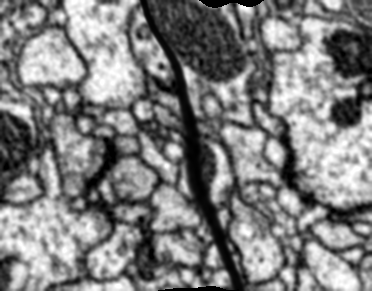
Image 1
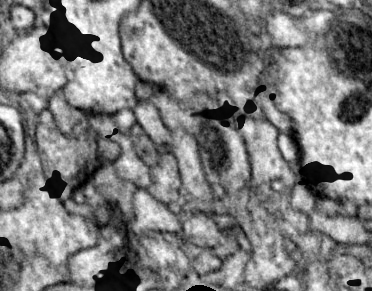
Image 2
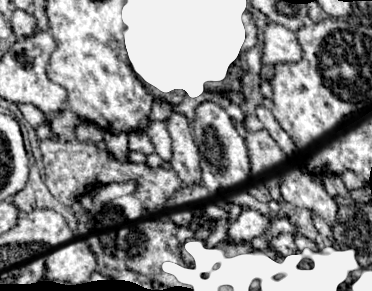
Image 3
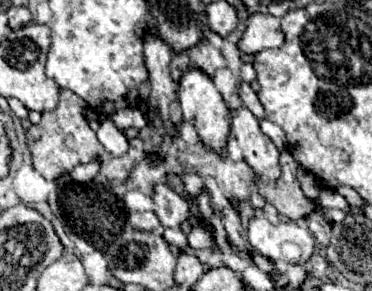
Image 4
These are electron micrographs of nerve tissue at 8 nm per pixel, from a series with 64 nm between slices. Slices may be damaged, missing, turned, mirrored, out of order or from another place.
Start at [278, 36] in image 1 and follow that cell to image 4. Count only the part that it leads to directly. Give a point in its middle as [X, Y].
[265, 32]

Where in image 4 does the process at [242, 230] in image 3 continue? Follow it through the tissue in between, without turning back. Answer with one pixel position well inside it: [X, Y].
[287, 241]

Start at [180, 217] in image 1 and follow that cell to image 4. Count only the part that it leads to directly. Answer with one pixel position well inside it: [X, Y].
[143, 221]

